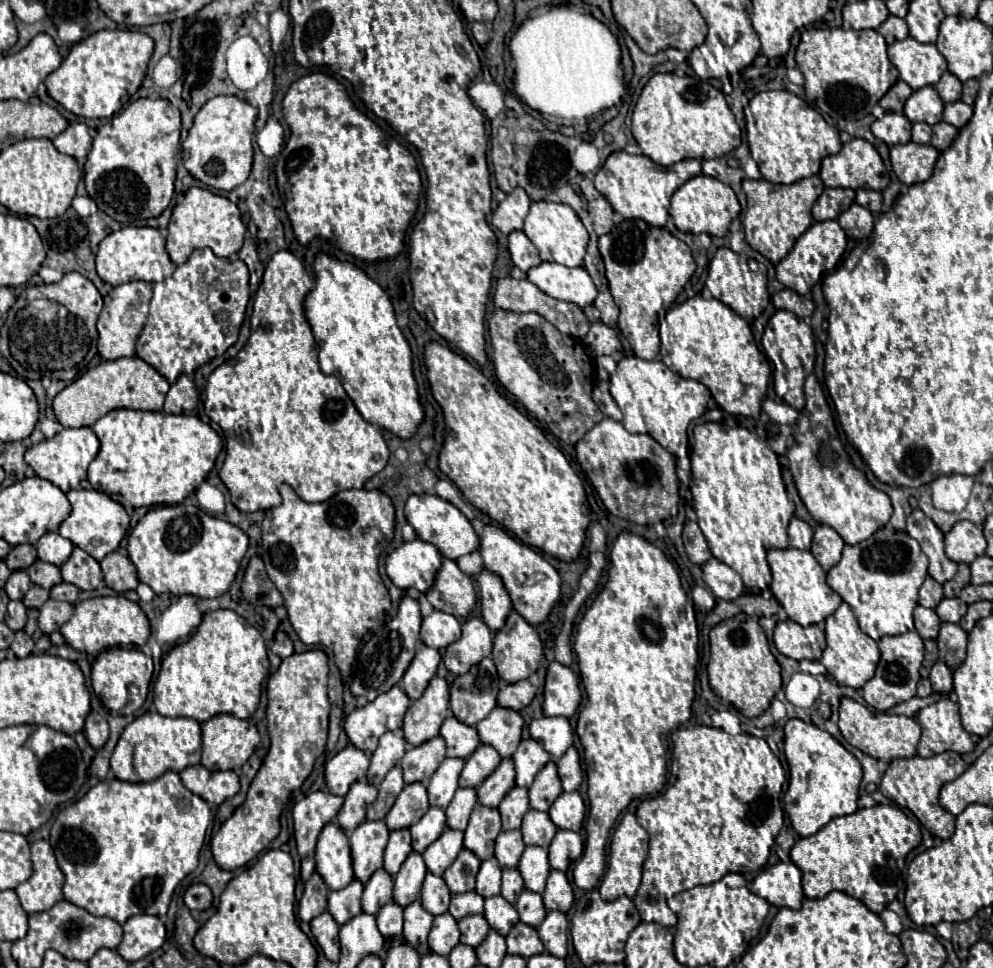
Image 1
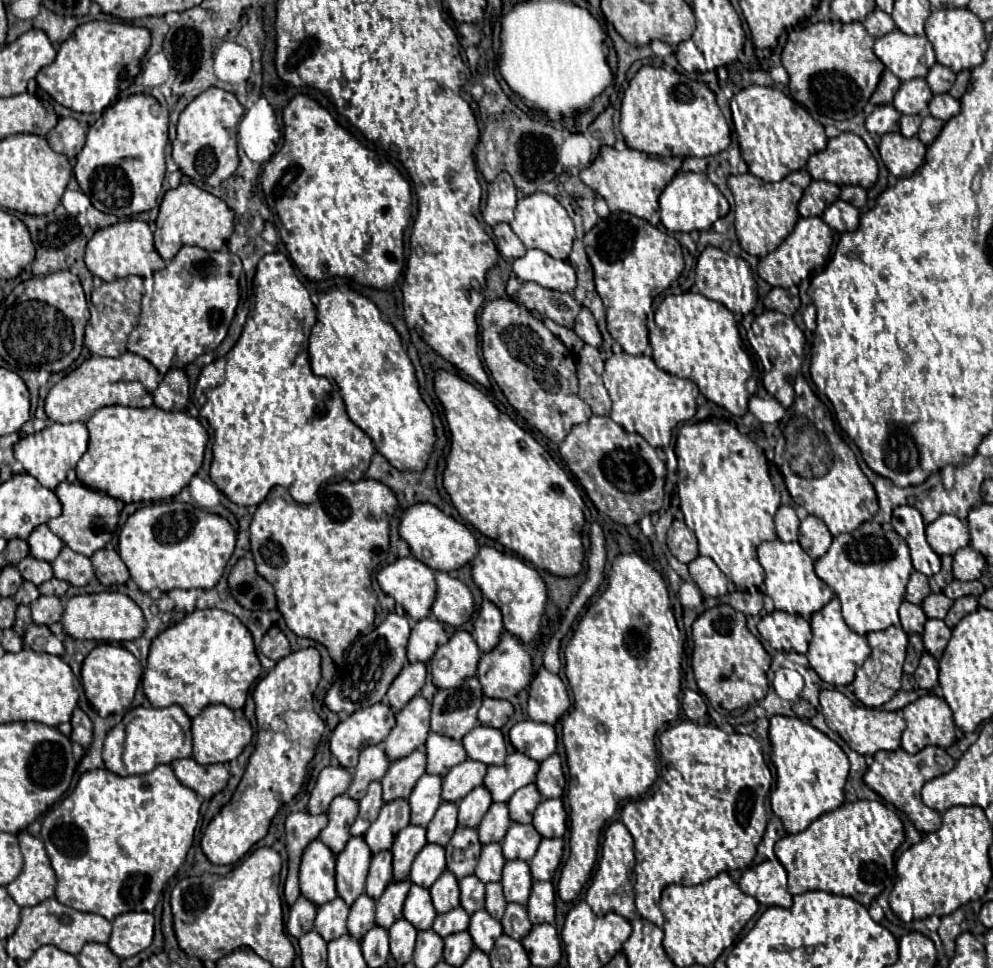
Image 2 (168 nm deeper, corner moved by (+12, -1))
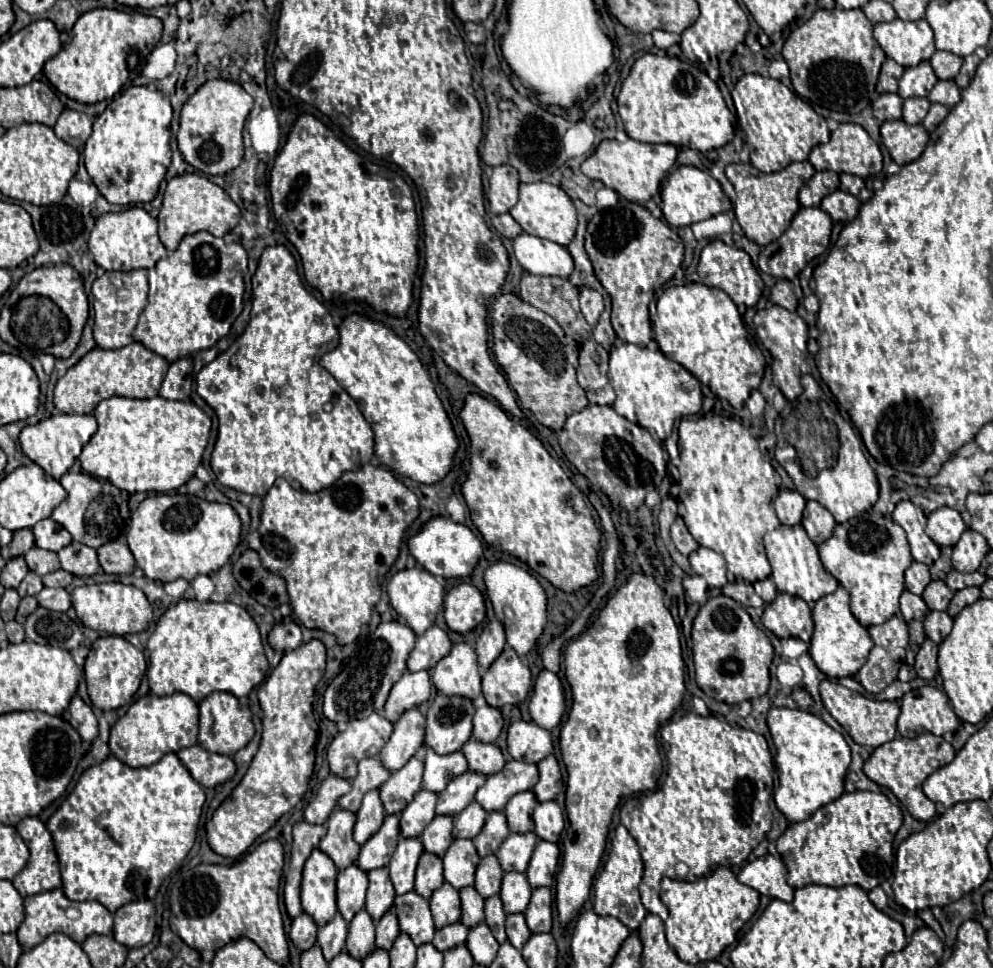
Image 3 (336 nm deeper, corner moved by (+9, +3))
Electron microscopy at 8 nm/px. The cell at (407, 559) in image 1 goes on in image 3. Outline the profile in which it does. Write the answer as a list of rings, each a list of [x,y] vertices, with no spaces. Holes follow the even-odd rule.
[[[421,567],[393,575],[387,585],[387,593],[391,607],[417,635],[423,633],[427,625],[435,623],[443,605],[443,585]]]

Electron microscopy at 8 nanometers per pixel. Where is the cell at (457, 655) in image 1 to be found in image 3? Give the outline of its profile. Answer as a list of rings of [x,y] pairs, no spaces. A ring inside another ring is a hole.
[[[467,643],[453,645],[451,653],[445,659],[441,659],[437,667],[431,671],[431,681],[441,695],[471,697],[471,701],[475,701],[481,695],[481,675],[479,675],[479,663],[477,663],[475,651]]]

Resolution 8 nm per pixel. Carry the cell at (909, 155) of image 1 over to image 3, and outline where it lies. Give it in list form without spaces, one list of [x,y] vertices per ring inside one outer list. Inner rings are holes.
[[[897,119],[881,125],[881,141],[897,165],[907,165],[923,153],[929,133],[923,125],[907,125],[903,119]]]

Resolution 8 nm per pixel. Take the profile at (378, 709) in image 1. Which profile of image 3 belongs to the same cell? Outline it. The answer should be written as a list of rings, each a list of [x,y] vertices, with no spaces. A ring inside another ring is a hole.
[[[371,713],[367,719],[359,721],[349,721],[347,729],[337,733],[327,749],[331,773],[351,781],[357,775],[357,763],[363,757],[377,757],[391,733],[393,725],[381,713]]]

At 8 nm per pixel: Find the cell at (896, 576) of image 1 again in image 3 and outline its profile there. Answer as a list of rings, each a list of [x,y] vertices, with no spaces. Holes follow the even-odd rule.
[[[871,509],[859,517],[839,523],[833,535],[819,545],[819,557],[825,569],[849,591],[851,613],[865,627],[885,623],[899,613],[899,597],[905,589],[903,573],[913,563],[905,531]]]

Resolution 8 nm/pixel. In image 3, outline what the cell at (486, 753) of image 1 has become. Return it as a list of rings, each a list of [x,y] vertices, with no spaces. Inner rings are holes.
[[[463,773],[459,777],[455,777],[447,789],[443,793],[439,793],[439,801],[437,801],[437,815],[459,815],[475,797],[475,791],[485,783],[485,777],[479,773]]]

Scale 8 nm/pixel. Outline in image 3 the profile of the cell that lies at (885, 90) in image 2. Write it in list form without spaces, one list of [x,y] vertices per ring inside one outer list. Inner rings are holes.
[[[887,57],[885,63],[881,65],[877,93],[897,93],[897,83],[899,83],[901,75],[903,75],[903,67]]]

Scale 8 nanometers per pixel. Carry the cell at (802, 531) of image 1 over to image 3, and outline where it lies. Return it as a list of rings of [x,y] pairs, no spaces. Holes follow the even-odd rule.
[[[781,489],[779,495],[775,497],[775,511],[777,517],[783,525],[799,525],[801,523],[801,513],[805,509],[805,499],[799,491],[791,489]]]

